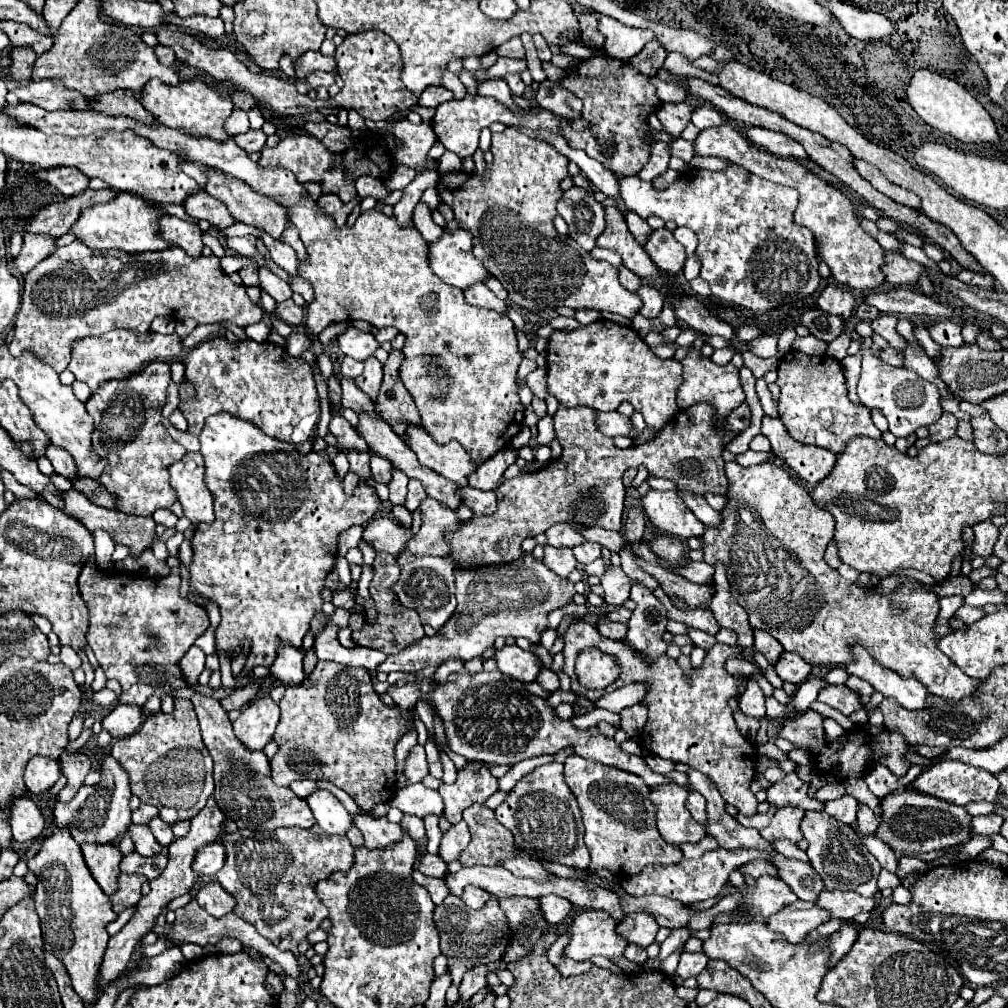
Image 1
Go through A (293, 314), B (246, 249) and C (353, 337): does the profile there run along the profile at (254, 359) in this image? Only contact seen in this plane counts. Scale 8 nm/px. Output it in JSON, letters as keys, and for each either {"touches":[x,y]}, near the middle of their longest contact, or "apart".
{"A":"apart","B":"apart","C":"apart"}

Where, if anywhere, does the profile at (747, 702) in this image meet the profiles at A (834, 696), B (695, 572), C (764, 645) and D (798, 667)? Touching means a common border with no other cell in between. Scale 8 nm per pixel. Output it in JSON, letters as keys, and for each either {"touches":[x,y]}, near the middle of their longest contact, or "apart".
{"A":"apart","B":"apart","C":"apart","D":"apart"}

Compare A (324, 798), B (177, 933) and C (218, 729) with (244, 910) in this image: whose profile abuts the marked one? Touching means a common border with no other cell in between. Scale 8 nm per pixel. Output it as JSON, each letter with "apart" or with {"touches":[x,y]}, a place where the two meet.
{"A":{"touches":[328,832]},"B":{"touches":[263,935]},"C":{"touches":[277,829]}}

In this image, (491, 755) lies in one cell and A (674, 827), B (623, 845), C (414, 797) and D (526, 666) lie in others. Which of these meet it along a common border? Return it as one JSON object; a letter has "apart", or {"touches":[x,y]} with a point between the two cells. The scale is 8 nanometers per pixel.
{"A":{"touches":[661,785]},"B":{"touches":[615,767]},"C":"apart","D":{"touches":[510,676]}}

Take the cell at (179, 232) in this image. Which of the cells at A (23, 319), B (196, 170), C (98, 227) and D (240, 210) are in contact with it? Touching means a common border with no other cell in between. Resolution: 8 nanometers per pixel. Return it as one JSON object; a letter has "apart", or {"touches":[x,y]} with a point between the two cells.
{"A":{"touches":[185,251]},"B":"apart","C":{"touches":[161,231]},"D":"apart"}

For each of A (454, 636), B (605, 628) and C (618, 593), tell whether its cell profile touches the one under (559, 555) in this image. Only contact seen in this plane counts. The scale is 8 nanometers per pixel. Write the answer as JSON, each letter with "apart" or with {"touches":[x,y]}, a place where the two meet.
{"A":{"touches":[553,571]},"B":"apart","C":"apart"}

